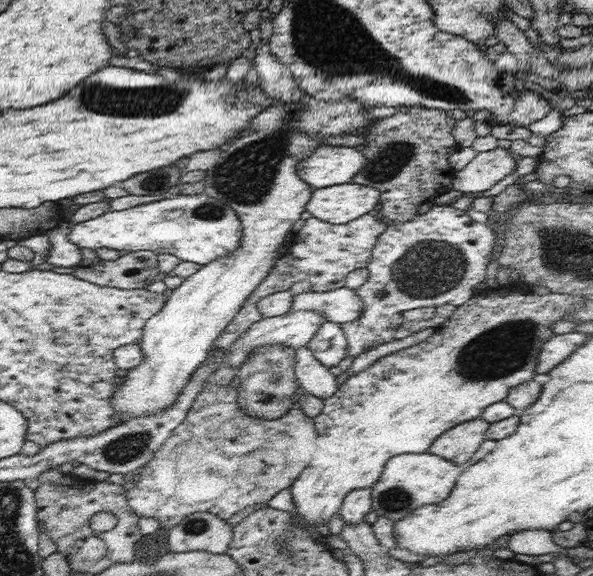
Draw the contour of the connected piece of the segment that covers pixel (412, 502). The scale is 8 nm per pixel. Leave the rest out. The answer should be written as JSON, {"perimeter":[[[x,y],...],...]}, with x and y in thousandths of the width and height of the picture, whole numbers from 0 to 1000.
{"perimeter":[[[681,786],[661,793],[648,811],[644,828],[627,844],[626,884],[634,889],[634,894],[669,906],[705,880],[737,875],[754,866],[777,818],[779,809],[722,786],[712,790]]]}

